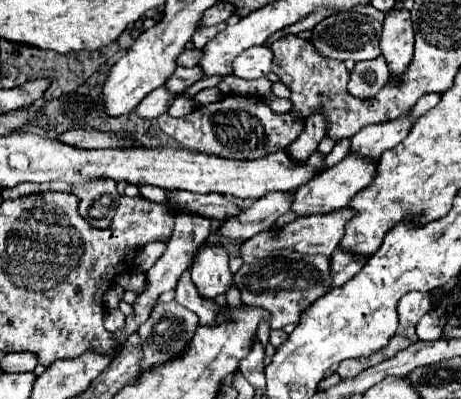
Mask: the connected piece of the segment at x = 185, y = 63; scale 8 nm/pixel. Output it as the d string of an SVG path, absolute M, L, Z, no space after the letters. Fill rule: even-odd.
M186 49L184 53L180 53L178 55L178 59L176 59L176 63L178 65L182 65L182 67L194 67L194 63L200 59L200 51L196 51L196 49Z

